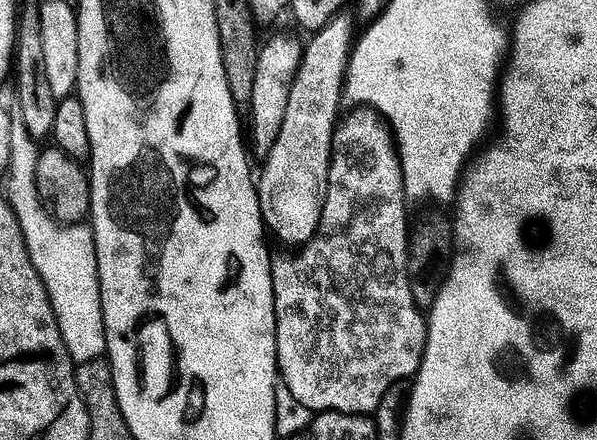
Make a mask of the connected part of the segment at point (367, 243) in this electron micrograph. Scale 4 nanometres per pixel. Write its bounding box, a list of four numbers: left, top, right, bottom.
[272,108,428,415]

